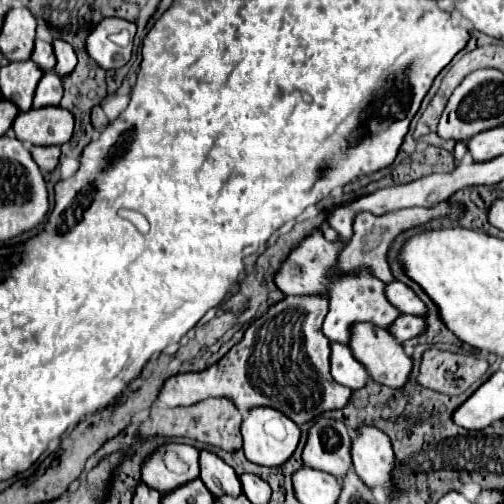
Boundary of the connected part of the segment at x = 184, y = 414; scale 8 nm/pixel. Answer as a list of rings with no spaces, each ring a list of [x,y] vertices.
[[[207,398],[199,404],[191,404],[185,408],[151,406],[149,416],[139,426],[139,438],[143,440],[151,436],[179,436],[179,438],[199,440],[227,452],[237,452],[243,444],[241,422],[243,422],[243,414],[239,412],[239,408],[235,408],[235,402],[231,398]]]

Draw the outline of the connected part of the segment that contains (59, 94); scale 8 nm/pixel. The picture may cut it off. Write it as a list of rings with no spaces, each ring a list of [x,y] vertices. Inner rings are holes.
[[[45,72],[43,78],[39,80],[33,106],[43,108],[43,106],[57,106],[63,98],[63,84],[61,78],[55,72]]]

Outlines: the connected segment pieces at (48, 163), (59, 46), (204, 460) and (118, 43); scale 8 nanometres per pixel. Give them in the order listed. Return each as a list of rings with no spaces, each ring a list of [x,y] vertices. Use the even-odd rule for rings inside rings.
[[[31,146],[29,152],[43,172],[53,172],[55,166],[59,164],[59,156],[61,156],[59,146]]]
[[[55,38],[53,40],[53,48],[55,48],[55,56],[57,56],[57,66],[55,66],[55,72],[59,76],[65,76],[69,72],[73,72],[75,64],[77,64],[77,58],[75,58],[75,50],[61,38]]]
[[[203,450],[199,462],[201,462],[201,476],[199,478],[203,480],[203,484],[209,488],[209,492],[215,498],[221,498],[223,494],[229,494],[229,496],[243,494],[239,476],[219,456]]]
[[[117,16],[103,18],[87,36],[89,56],[103,68],[121,68],[131,60],[135,24]]]

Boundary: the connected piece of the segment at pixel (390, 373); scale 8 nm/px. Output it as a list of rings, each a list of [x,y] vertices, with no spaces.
[[[355,324],[351,328],[351,344],[349,344],[353,356],[367,368],[371,378],[383,386],[389,388],[403,388],[409,380],[409,374],[413,370],[413,360],[405,354],[403,346],[395,336],[391,336],[387,330],[381,330],[373,324]]]

